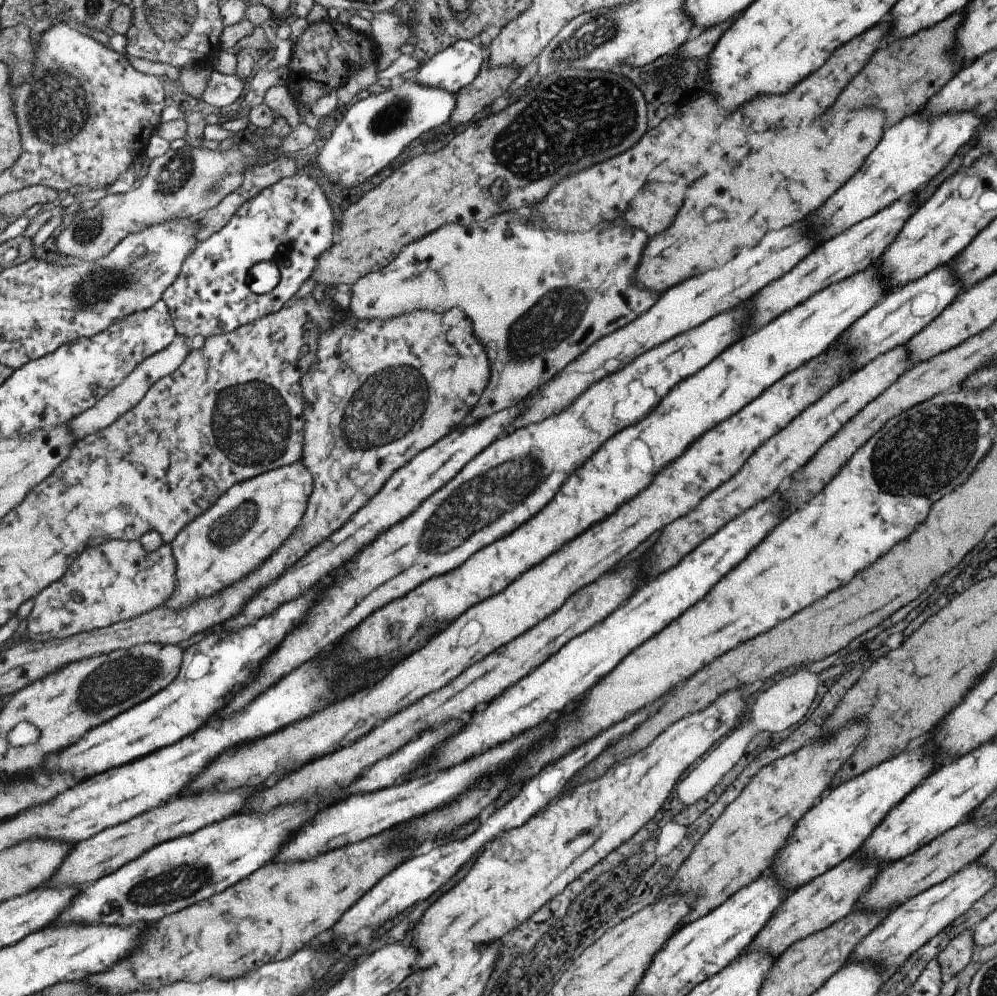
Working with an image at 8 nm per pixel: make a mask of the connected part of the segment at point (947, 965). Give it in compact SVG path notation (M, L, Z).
M972 932L958 934L948 946L938 955L938 962L941 966L943 976L952 976L963 972L968 967L971 954L975 951L975 940Z

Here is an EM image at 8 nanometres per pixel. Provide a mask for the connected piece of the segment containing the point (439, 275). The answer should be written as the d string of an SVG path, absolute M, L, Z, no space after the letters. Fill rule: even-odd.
M512 212L492 216L486 222L474 222L468 226L442 226L440 230L435 230L432 234L426 235L419 240L415 240L406 245L406 248L400 251L400 254L382 270L374 273L368 273L365 277L358 279L356 284L350 287L351 303L349 306L352 313L358 320L386 320L400 316L402 313L409 313L417 310L434 310L434 312L444 312L444 298L446 298L446 310L450 310L450 304L458 304L464 308L464 312L470 316L472 326L476 330L476 338L484 344L486 354L490 365L490 378L487 387L482 393L481 399L470 411L470 414L461 422L460 426L469 427L482 419L488 418L491 414L510 408L523 399L526 399L535 389L539 389L546 384L555 374L565 369L565 366L576 360L587 348L590 348L597 340L606 335L621 329L628 322L632 322L641 314L644 314L654 302L656 296L646 289L638 287L633 280L633 274L643 255L643 248L648 242L648 234L642 230L634 230L629 224L626 226L612 226L612 228L600 228L595 226L593 229L584 232L584 234L562 234L562 232L552 232L552 230L540 230L534 226L526 226L524 222L514 220Z

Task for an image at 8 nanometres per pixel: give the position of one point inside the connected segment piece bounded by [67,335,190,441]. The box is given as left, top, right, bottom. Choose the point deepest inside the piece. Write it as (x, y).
(131, 390)

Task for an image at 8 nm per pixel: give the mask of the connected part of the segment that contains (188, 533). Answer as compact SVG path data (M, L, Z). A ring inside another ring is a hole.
M302 460L231 486L206 512L189 522L171 542L177 564L177 579L174 592L166 599L164 606L173 611L185 609L200 599L217 595L253 573L300 526L312 491L313 476Z

